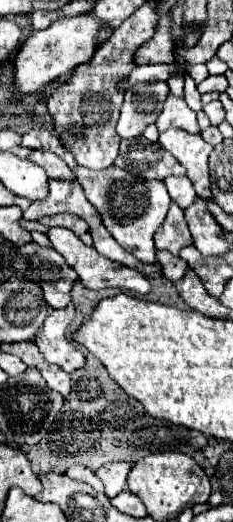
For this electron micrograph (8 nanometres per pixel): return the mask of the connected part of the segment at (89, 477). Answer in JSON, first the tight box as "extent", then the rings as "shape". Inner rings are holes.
{"extent":[67,465,103,493],"shape":[[[75,465],[75,467],[71,467],[71,469],[67,471],[67,475],[69,475],[71,479],[79,479],[79,481],[89,483],[97,493],[103,493],[103,483],[97,479],[97,475],[95,475],[91,469],[87,469],[87,467],[83,467],[83,465]]]}

